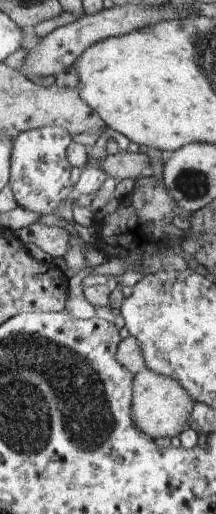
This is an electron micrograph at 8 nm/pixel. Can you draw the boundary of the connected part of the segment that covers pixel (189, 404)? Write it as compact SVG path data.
M148 368L135 375L133 385L133 421L152 440L164 437L179 437L184 431L193 427L191 414L196 405L195 399L171 376L156 374Z

